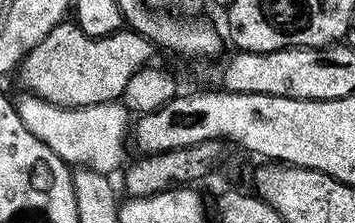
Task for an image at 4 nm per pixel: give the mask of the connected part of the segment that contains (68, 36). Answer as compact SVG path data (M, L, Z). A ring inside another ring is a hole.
M64 20L36 48L32 48L22 58L17 67L16 75L22 81L22 90L34 94L37 98L42 98L46 102L51 102L57 106L91 106L101 102L112 102L121 99L124 87L128 80L144 66L151 65L150 58L156 53L153 42L148 41L144 35L136 33L129 28L117 30L114 34L109 34L107 38L93 38L88 36L73 21Z

